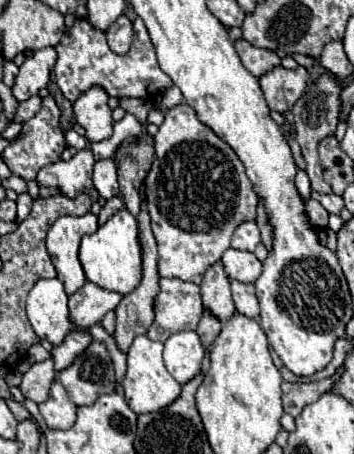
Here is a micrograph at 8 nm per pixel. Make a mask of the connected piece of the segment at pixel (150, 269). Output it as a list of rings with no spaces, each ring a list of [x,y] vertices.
[[[145,201],[141,205],[141,213],[137,215],[139,221],[139,237],[141,237],[141,245],[143,245],[143,279],[139,283],[139,287],[135,287],[131,293],[127,293],[121,303],[117,305],[115,313],[117,313],[117,329],[115,329],[115,341],[121,347],[121,351],[127,353],[131,341],[141,335],[147,333],[149,325],[153,323],[153,301],[155,295],[159,293],[159,273],[157,273],[157,243],[155,237],[151,233],[151,225],[149,225],[149,213],[145,207]]]

